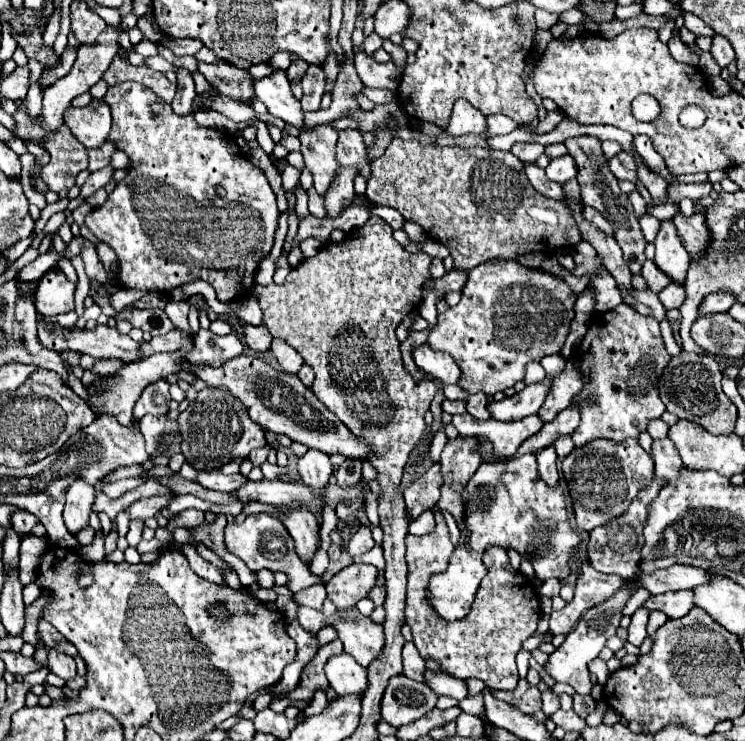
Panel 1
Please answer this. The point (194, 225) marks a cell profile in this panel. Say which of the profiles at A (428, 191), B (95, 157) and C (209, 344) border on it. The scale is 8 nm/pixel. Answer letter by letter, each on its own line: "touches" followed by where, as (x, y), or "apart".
A: apart
B: touches (115, 143)
C: apart

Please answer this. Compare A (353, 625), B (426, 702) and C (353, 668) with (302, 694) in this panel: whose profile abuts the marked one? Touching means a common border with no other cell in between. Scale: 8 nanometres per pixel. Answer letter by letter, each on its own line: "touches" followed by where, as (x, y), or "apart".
A: touches (342, 644)
B: apart
C: touches (325, 665)

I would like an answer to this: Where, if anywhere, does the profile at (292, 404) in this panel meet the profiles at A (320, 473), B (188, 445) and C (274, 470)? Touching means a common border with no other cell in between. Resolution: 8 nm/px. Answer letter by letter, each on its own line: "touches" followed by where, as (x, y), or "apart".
A: touches (319, 450)
B: touches (240, 404)
C: apart

